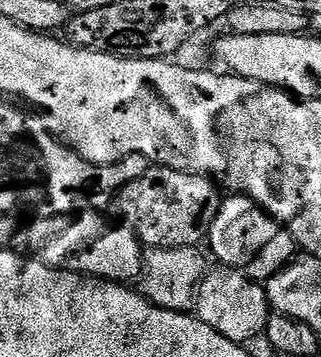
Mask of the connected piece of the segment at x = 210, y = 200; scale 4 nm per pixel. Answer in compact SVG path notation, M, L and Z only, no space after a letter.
M152 165L144 177L118 192L116 207L118 203L121 222L142 240L143 248L184 248L199 246L209 236L221 200L221 188L209 176Z

